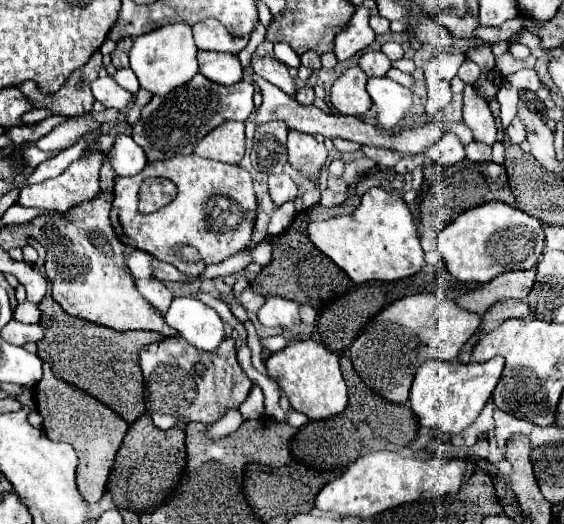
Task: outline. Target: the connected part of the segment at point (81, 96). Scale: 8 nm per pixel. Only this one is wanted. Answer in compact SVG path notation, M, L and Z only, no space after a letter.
M96 51L88 63L76 69L56 93L42 93L34 81L24 81L20 91L32 101L34 107L48 107L54 111L54 115L84 115L92 111L94 95L90 93L90 83L98 77L100 67L102 53Z

